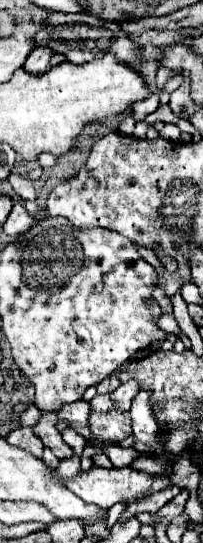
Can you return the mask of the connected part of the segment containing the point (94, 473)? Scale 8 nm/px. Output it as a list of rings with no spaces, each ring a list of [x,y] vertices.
[[[91,467],[87,473],[77,473],[71,479],[63,479],[63,485],[67,485],[67,489],[71,489],[77,497],[103,509],[109,509],[115,503],[129,503],[149,497],[151,483],[153,475],[133,471],[131,467]]]

